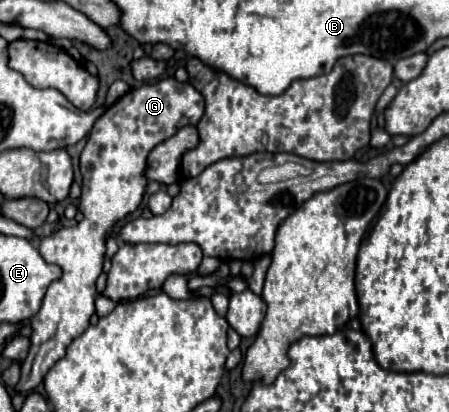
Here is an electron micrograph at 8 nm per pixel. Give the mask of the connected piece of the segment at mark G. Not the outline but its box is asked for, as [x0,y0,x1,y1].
[16,77,204,393]

